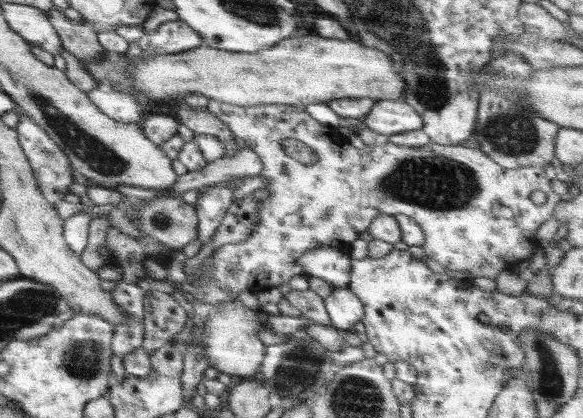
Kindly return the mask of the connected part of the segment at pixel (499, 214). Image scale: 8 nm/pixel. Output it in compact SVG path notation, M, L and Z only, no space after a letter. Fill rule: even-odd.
M208 99L207 110L214 114L219 120L222 120L235 136L244 139L246 146L251 147L251 149L260 157L263 169L259 176L266 179L266 189L268 189L268 192L270 193L269 198L261 200L257 212L258 222L255 222L255 225L251 228L250 236L247 236L246 240L221 246L209 256L209 258L196 262L194 271L191 274L187 274L187 283L194 282L206 272L214 274L217 286L234 299L238 297L239 292L250 290L256 294L259 291L262 292L262 290L266 288L276 288L277 286L280 286L280 284L287 284L293 276L306 275L304 269L297 263L297 258L300 258L301 254L304 254L313 248L332 247L343 252L348 251L349 245L354 242L362 232L368 230L372 220L380 215L406 215L413 218L420 225L425 236L421 247L425 250L428 257L436 260L436 262L439 262L442 266L445 266L450 270L467 272L472 277L484 276L486 278L495 279L502 271L511 269L517 262L524 261L525 259L528 260L534 250L539 248L540 244L538 238L536 238L536 231L551 217L551 213L554 212L556 204L564 199L551 190L552 180L546 177L543 166L507 169L502 165L496 164L496 162L489 156L486 156L481 150L463 145L443 145L431 140L428 144L421 147L409 147L388 142L381 146L365 145L364 148L360 150L348 144L347 138L338 130L330 128L330 126L321 125L312 119L303 106L262 104L257 106L238 107L232 104L218 103L217 100L214 99ZM284 139L296 139L307 144L308 147L314 149L317 161L314 164L306 164L290 158L283 151L283 146L279 143ZM536 191L541 191L546 195L547 199L544 204L536 205L530 199L530 195Z

